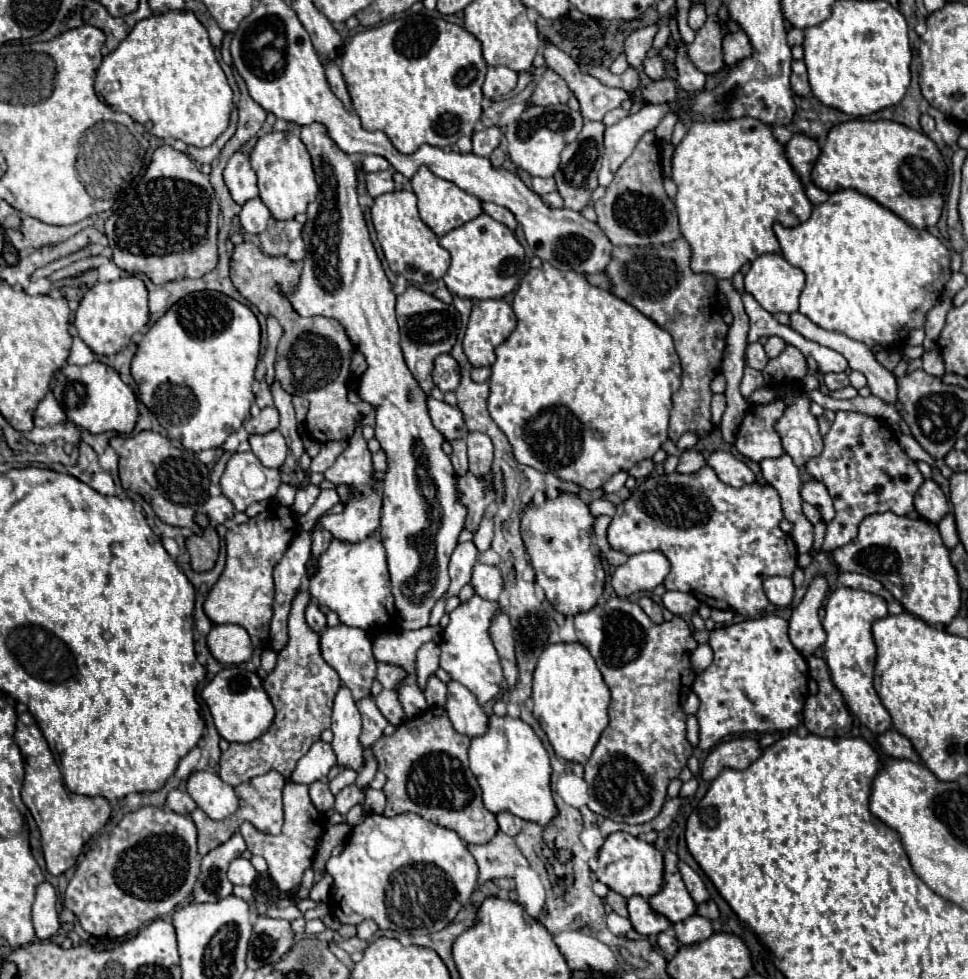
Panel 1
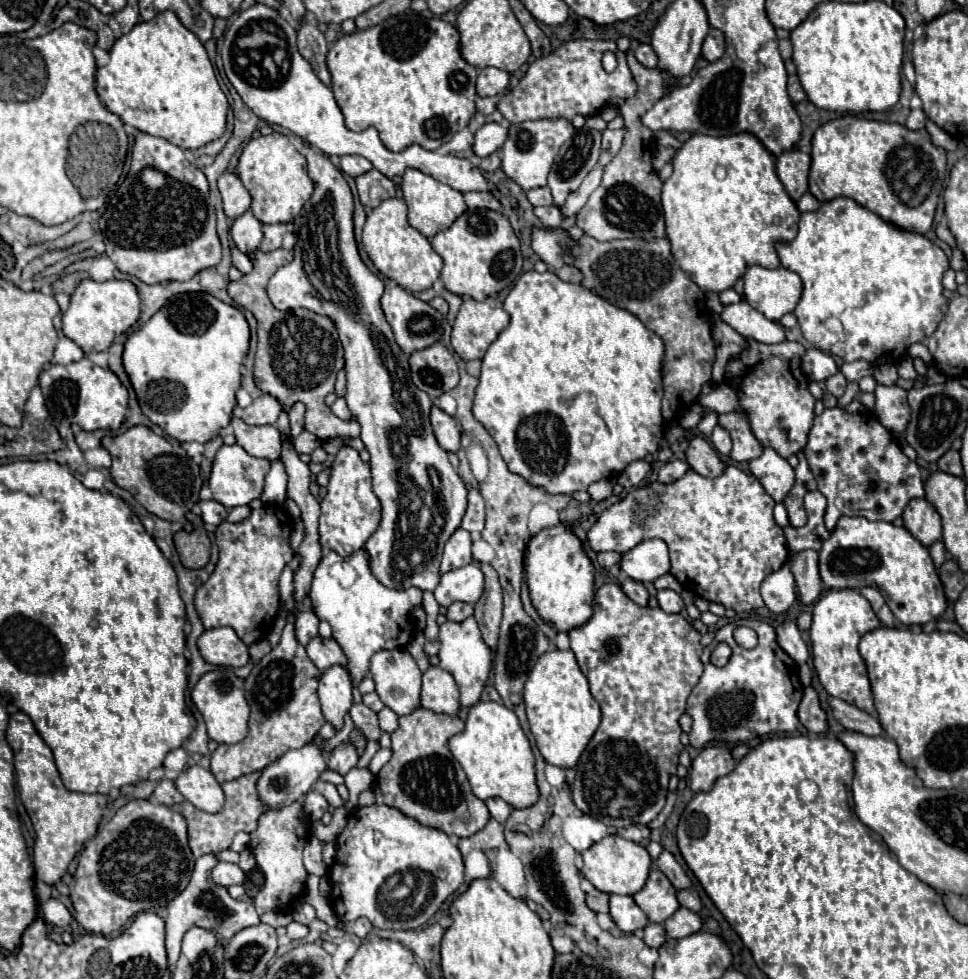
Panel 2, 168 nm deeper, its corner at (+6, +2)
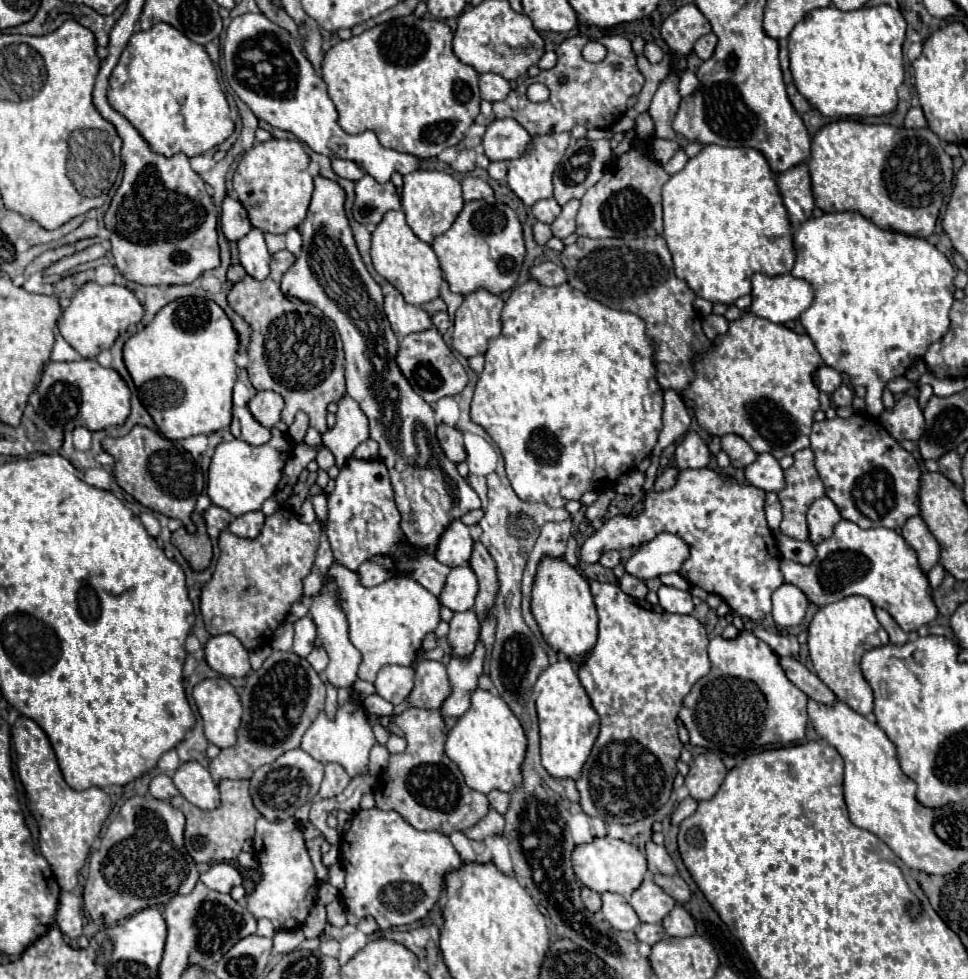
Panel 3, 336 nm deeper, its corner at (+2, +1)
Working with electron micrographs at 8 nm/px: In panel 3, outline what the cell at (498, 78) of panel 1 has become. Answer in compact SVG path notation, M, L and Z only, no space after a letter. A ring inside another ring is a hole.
M482 73L480 75L480 93L482 99L494 103L494 101L502 101L508 93L510 93L510 83L498 75L498 73Z

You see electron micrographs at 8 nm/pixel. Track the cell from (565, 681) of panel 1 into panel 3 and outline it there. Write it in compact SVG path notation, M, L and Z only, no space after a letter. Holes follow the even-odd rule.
M560 657L554 665L548 665L534 685L534 695L540 723L540 753L544 769L548 769L552 777L580 777L582 765L588 759L590 749L598 737L600 717L592 707L592 701L582 687L572 661L568 657Z

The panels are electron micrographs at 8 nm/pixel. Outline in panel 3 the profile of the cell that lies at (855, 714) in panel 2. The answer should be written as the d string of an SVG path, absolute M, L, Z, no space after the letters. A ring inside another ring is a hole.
M782 657L780 659L780 665L784 665L784 671L788 673L788 679L798 687L802 689L808 697L812 697L814 701L818 703L824 703L828 707L832 707L838 699L836 695L814 675L810 673L800 661L792 659L792 657Z

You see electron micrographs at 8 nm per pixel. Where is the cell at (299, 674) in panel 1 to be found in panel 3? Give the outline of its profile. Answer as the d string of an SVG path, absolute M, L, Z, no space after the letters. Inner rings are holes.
M274 651L258 671L248 673L248 681L240 693L244 715L238 729L238 741L234 747L222 749L216 759L210 761L210 775L218 783L222 779L250 779L254 771L262 765L268 765L276 761L282 753L300 747L304 731L312 725L312 721L318 717L320 711L324 711L324 699L326 699L326 685L320 679L320 675L312 669L312 665L298 657L294 651Z

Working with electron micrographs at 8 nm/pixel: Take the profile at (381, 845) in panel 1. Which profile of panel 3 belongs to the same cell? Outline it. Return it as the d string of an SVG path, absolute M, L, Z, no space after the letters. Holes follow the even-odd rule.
M378 807L358 811L352 817L350 829L340 841L340 865L346 871L346 887L342 891L342 903L348 913L348 923L356 925L360 919L372 915L378 927L390 929L410 925L428 915L440 893L446 889L446 875L462 867L462 859L452 841L438 831L418 831L404 821L396 811L382 811Z

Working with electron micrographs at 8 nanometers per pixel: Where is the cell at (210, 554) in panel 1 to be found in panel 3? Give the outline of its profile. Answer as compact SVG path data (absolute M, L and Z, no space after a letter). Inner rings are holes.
M184 527L172 533L172 543L180 549L184 559L190 563L194 571L204 571L212 561L212 545L208 535L194 533L190 535Z

